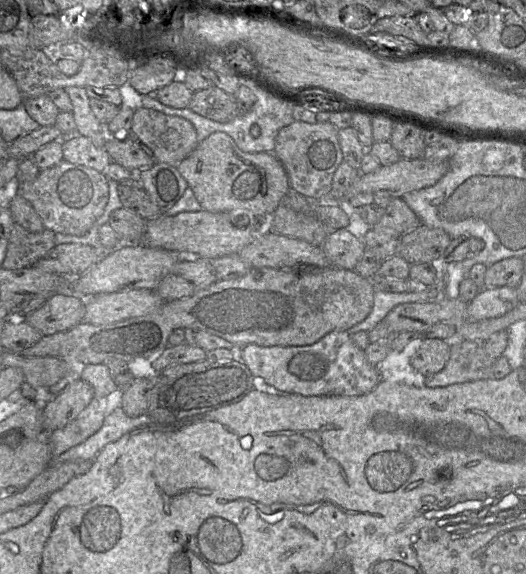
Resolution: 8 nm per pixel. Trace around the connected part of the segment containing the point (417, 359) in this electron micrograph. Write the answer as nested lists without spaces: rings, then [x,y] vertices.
[[[423,338],[410,362],[422,376],[440,372],[447,364],[451,353],[451,341]]]

